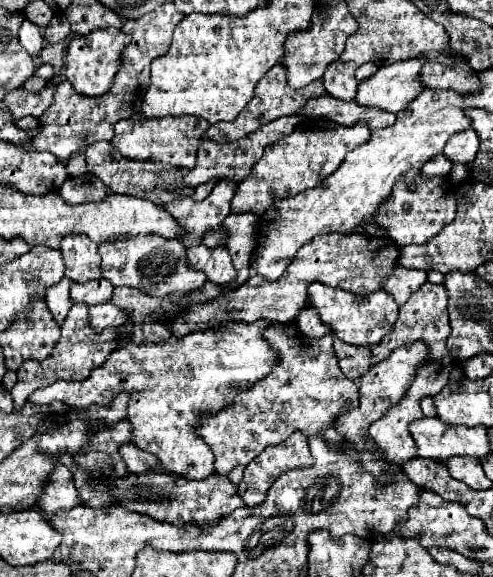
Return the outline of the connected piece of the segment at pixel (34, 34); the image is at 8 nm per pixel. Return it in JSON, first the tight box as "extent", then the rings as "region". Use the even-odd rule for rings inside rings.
{"extent":[19,20,45,56],"region":[[[23,20],[21,30],[19,30],[19,40],[21,40],[23,48],[25,48],[31,56],[37,56],[37,54],[43,50],[43,46],[45,46],[45,38],[43,38],[43,34],[41,34],[41,28],[35,26],[35,24],[29,22],[29,20]]]}

